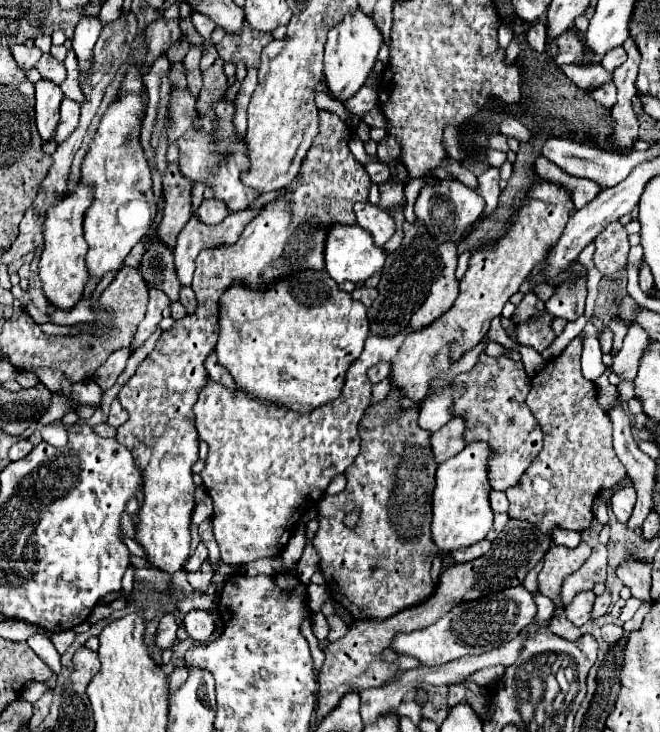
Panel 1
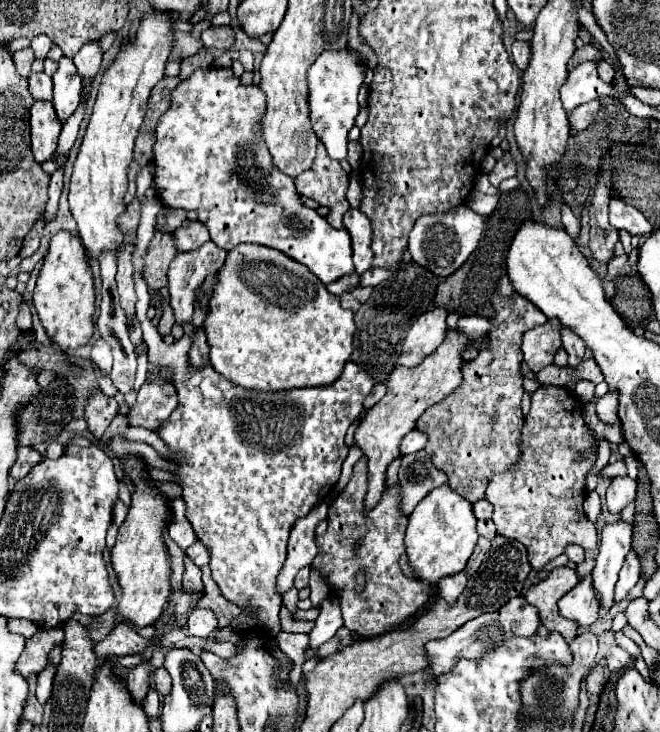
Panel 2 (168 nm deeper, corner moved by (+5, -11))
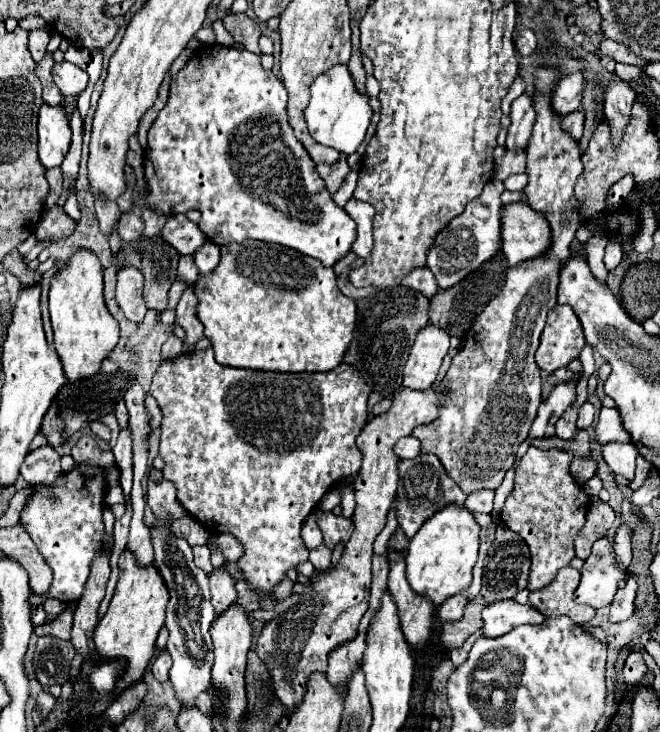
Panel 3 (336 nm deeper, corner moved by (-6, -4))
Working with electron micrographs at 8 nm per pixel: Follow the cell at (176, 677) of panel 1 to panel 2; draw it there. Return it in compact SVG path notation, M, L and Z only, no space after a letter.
M157 668L157 670L153 670L151 678L153 678L153 686L155 686L155 690L157 690L159 694L163 694L163 696L169 694L171 680L169 680L169 672L165 672L165 668Z

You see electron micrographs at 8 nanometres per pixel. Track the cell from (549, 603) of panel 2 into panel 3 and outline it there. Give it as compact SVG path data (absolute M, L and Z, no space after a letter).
M566 565L556 573L552 583L544 589L530 593L530 605L534 605L544 617L570 617L576 625L588 623L596 611L586 605L576 605L572 601L572 593L580 583L580 571Z

